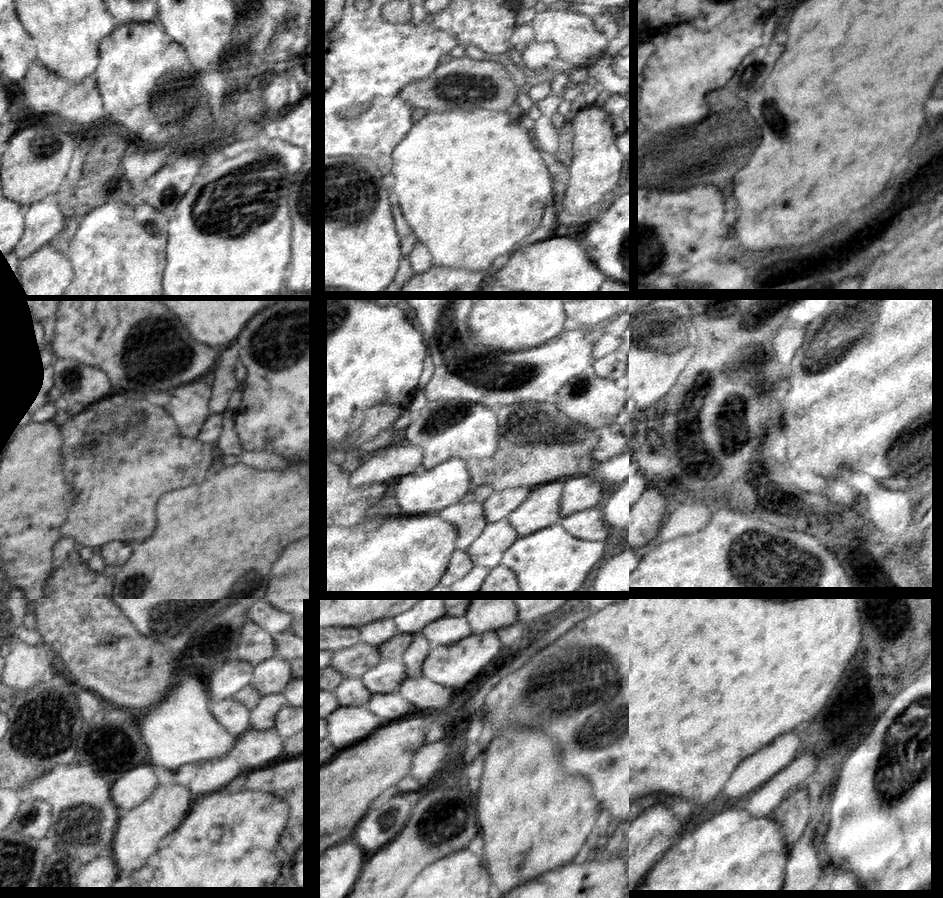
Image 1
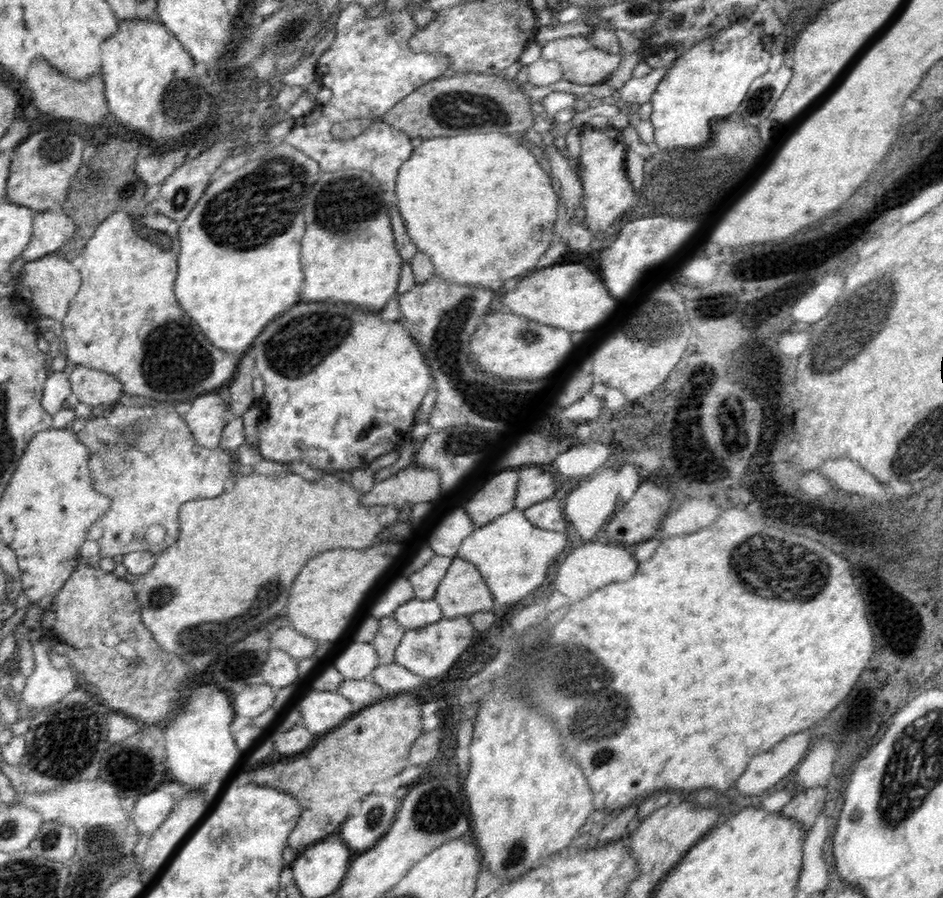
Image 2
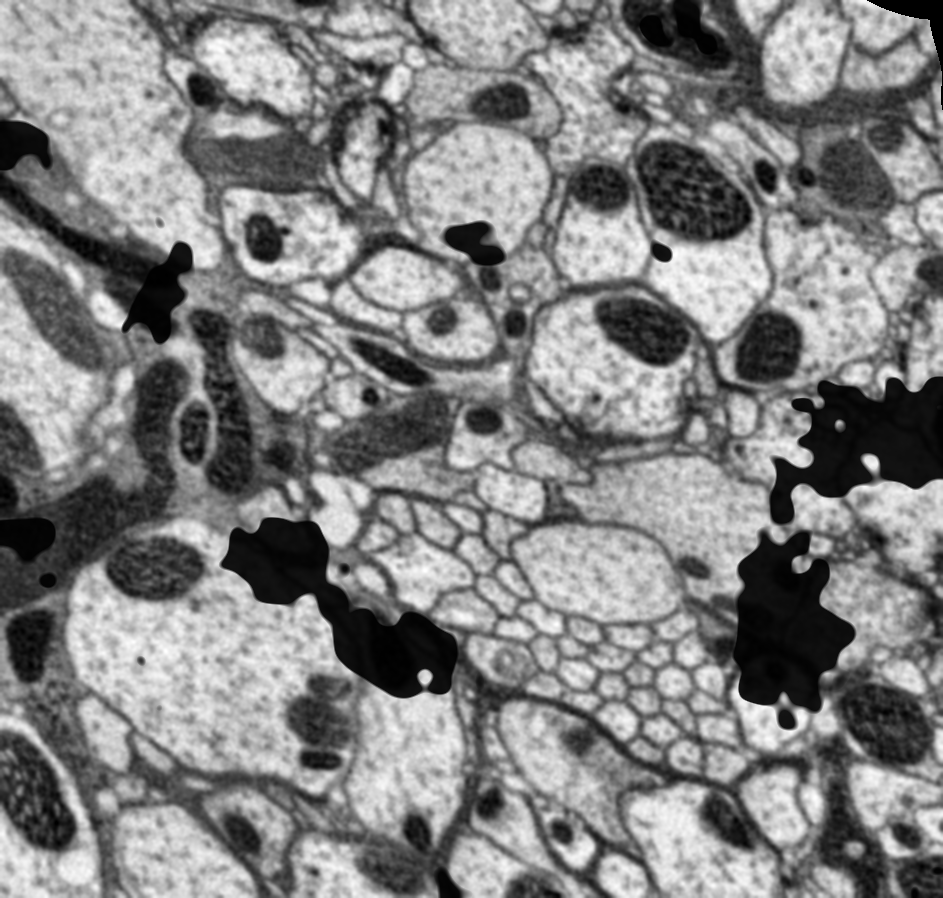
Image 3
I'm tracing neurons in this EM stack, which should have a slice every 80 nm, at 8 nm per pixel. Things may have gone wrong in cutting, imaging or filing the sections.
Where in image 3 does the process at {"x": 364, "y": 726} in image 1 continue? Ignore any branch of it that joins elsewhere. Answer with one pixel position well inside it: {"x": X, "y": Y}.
{"x": 620, "y": 721}

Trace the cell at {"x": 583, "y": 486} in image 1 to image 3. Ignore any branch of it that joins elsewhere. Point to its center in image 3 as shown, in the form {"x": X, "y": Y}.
{"x": 392, "y": 508}

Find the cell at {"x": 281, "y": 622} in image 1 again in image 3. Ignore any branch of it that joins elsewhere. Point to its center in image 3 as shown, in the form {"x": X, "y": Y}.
{"x": 670, "y": 630}

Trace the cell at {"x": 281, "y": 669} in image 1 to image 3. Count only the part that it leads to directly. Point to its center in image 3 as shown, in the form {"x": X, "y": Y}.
{"x": 672, "y": 682}

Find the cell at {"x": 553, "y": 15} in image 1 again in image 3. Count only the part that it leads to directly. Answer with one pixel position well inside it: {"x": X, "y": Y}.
{"x": 381, "y": 52}

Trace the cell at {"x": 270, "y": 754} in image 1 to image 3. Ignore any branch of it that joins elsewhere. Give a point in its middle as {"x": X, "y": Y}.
{"x": 684, "y": 757}

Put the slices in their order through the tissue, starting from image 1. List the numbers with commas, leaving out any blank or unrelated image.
1, 2, 3

